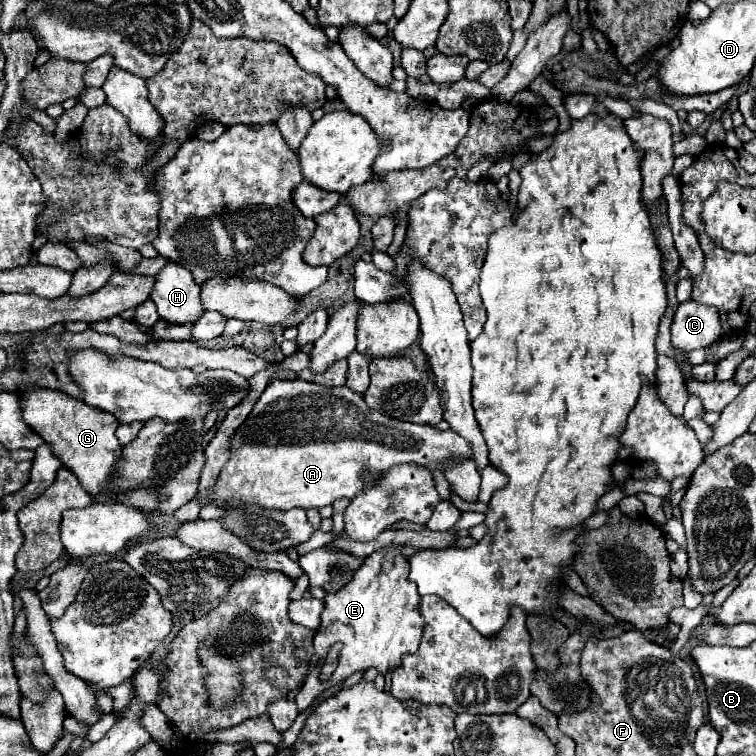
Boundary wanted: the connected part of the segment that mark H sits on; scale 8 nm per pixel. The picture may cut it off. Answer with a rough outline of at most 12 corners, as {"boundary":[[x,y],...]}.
{"boundary":[[174,262],[160,270],[150,298],[170,324],[206,312],[200,286]]}

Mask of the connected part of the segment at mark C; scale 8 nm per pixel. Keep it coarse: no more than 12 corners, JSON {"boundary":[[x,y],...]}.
{"boundary":[[688,300],[674,312],[672,346],[706,348],[720,336],[716,308]]}

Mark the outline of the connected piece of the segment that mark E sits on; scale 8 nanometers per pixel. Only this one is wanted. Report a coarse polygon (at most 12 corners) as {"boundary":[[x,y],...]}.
{"boundary":[[400,546],[364,560],[326,594],[314,654],[342,642],[332,682],[296,696],[322,690],[374,666],[382,676],[418,650],[422,596]]}

